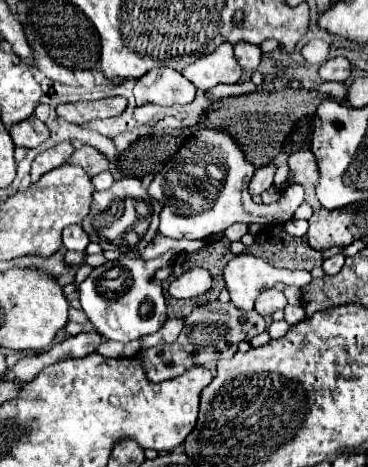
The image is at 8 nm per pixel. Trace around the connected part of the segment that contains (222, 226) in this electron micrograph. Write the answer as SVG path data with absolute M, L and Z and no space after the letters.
M204 128L200 130L192 140L188 140L172 158L172 162L168 162L152 180L152 184L148 186L148 196L152 200L158 200L162 204L162 212L160 212L160 226L158 232L162 236L168 238L188 238L188 240L196 240L196 238L208 238L216 232L224 232L228 226L236 224L236 222L258 222L258 224L282 224L286 220L290 220L296 212L296 208L266 208L264 204L254 204L252 196L248 194L246 182L248 178L238 178L238 176L250 176L248 168L254 168L250 162L246 162L242 150L236 146L236 142L232 140L230 134L226 134L224 130L216 130L216 128Z

